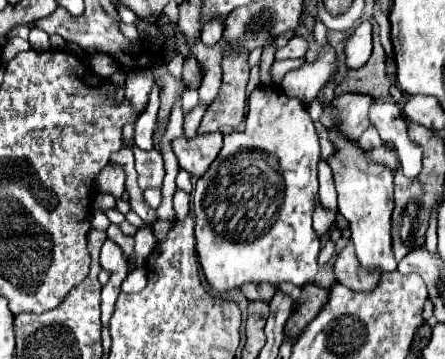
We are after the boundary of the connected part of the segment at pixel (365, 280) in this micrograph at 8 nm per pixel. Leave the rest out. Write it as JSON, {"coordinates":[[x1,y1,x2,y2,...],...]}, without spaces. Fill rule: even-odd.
{"coordinates":[[349,242,338,255,334,263,334,273,336,273,338,283,348,285,350,289,356,289,356,291,374,289,380,279,380,269,366,269,360,265,352,242]]}

